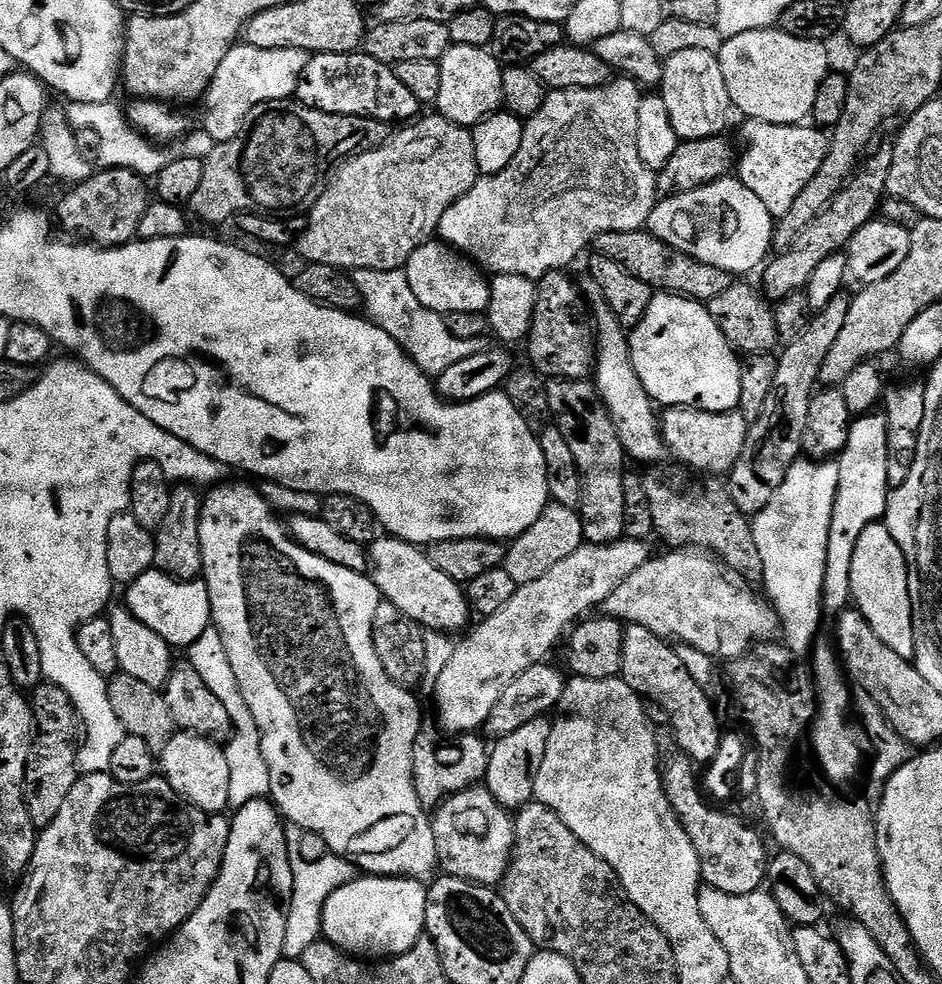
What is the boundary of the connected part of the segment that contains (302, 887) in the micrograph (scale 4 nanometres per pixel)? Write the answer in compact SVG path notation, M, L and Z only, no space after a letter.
M292 826L285 827L284 833L286 834L286 842L289 844L288 861L294 874L292 899L286 908L288 921L286 922L286 938L284 939L284 956L290 960L300 960L306 946L321 939L322 910L326 906L326 898L330 898L330 894L334 894L334 890L346 886L349 880L357 879L358 869L350 861L331 854L320 854L317 855L314 862L306 862L299 847L301 833Z

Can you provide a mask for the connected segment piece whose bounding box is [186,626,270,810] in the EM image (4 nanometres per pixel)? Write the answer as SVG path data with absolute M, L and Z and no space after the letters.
M209 626L202 634L202 638L198 638L198 642L194 642L187 648L186 660L187 663L194 666L194 670L202 678L202 682L206 682L206 686L210 686L211 692L214 693L214 698L218 698L218 702L222 702L222 706L226 706L226 714L230 714L232 737L227 741L224 748L226 763L230 766L228 808L235 810L246 806L246 802L265 799L270 793L270 769L266 766L266 758L262 754L262 742L259 735L257 735L254 714L250 714L250 706L246 706L246 698L242 698L242 690L238 686L238 678L234 678L234 666L230 666L230 658L226 658L226 646L222 646L222 638L215 626Z

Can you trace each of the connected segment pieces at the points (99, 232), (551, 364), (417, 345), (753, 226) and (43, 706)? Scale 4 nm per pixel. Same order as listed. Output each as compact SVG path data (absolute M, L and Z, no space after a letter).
M105 167L103 171L93 171L86 182L68 190L56 204L54 220L59 231L61 228L64 232L77 232L81 241L97 248L121 248L137 239L138 222L150 203L150 188L144 185L147 184L145 177L130 169Z
M567 271L551 272L536 281L538 302L534 302L534 322L528 331L526 347L531 367L545 378L586 380L594 372L594 332L580 321L584 300L580 288Z
M366 270L355 273L356 290L360 293L362 308L367 319L377 324L410 359L419 366L429 377L441 376L450 366L457 362L463 362L465 358L471 358L473 354L482 354L482 350L490 347L488 336L482 338L454 338L450 330L446 330L446 322L441 313L430 310L414 298L414 290L410 290L407 271L375 272Z
M725 178L698 190L665 196L650 214L646 228L662 242L733 274L752 272L769 259L774 217L766 210L762 198L738 178Z
M42 682L30 692L32 717L36 720L37 733L32 742L32 754L28 757L24 775L24 801L32 824L38 830L50 826L62 810L70 790L74 790L78 779L80 749L82 747L82 725L70 694L56 684Z

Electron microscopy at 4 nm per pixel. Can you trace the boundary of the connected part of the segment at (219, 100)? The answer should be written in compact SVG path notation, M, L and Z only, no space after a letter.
M246 42L237 43L236 47L230 50L230 54L222 58L222 66L218 66L212 85L202 97L202 105L204 104L202 128L206 134L210 134L217 144L226 142L234 138L234 134L238 134L246 114L250 114L254 106L271 100L295 97L296 87L308 58L309 53L297 48L262 50Z

